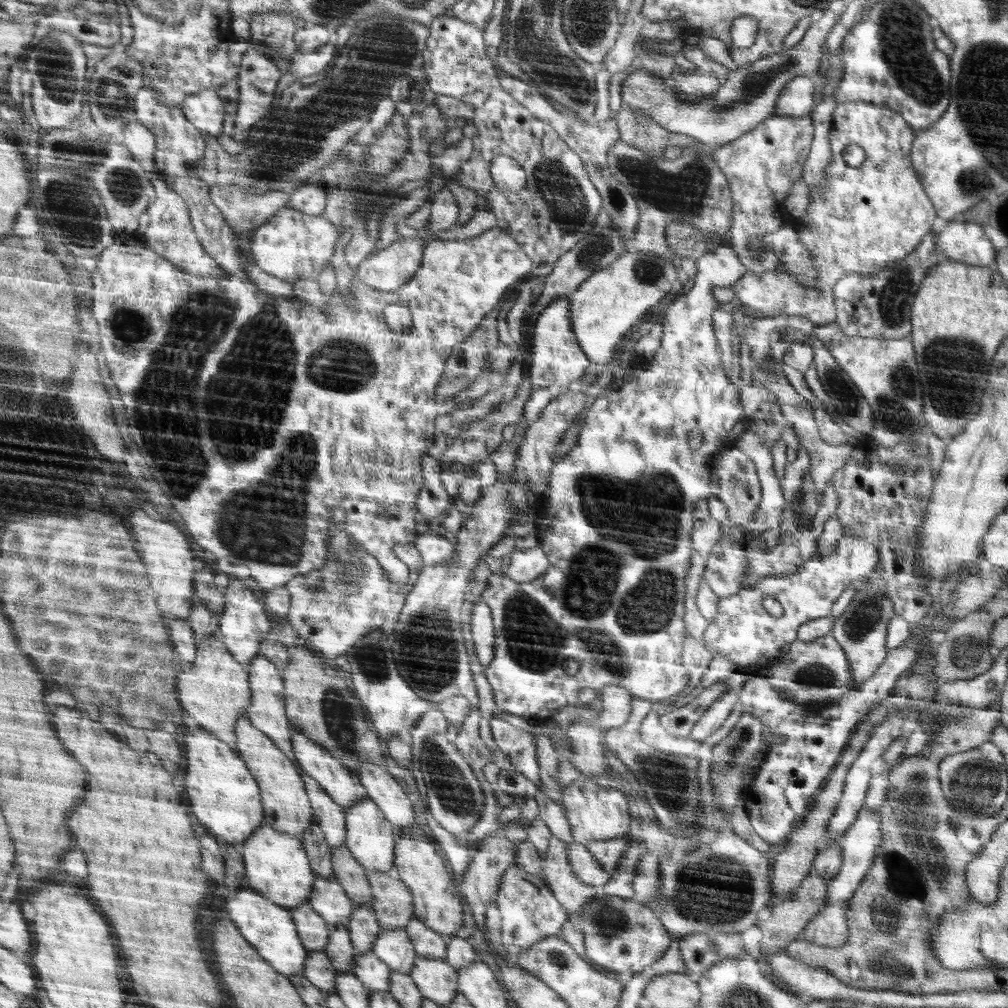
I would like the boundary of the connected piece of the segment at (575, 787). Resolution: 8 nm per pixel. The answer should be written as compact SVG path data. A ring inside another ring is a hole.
M578 780L562 789L558 801L565 810L570 823L574 843L587 846L590 842L622 839L629 833L632 816L630 798L620 789L600 787L593 780Z

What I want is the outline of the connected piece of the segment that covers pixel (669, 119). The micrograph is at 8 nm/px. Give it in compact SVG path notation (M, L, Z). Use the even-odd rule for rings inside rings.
M829 9L820 12L817 16L805 17L784 40L786 45L784 52L761 58L754 64L737 70L731 71L726 66L712 61L710 57L707 57L705 65L687 72L680 70L679 66L671 65L669 81L674 81L676 87L671 86L668 80L663 80L640 68L627 76L621 90L622 102L628 103L637 111L644 112L646 116L661 124L662 128L673 133L688 135L693 140L691 146L682 147L682 156L675 160L668 160L664 156L650 158L648 154L642 152L643 150L626 144L622 139L618 139L618 142L608 150L606 160L608 160L609 170L617 179L620 178L620 182L625 187L628 186L628 190L638 200L639 210L644 210L643 221L639 222L636 230L638 242L656 244L656 238L662 234L662 230L669 222L684 222L698 230L716 232L716 234L726 234L731 230L733 224L730 218L734 218L734 209L730 200L730 181L723 173L720 164L716 163L712 150L738 140L744 133L750 133L772 114L781 117L810 116L810 110L814 106L814 77L820 78L822 71L819 66L823 65L820 60L822 60L825 42L840 18L841 16L830 12Z

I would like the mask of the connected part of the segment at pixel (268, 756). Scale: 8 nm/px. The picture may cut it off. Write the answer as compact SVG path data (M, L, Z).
M246 716L238 722L237 726L237 745L238 753L246 760L247 766L257 782L259 783L262 803L266 814L266 822L271 826L275 827L276 831L282 832L282 834L294 835L294 838L302 838L306 828L315 822L313 816L313 810L305 789L304 781L302 780L301 774L294 763L275 745L275 742L267 735L264 731L261 731L259 727L256 727L249 721Z

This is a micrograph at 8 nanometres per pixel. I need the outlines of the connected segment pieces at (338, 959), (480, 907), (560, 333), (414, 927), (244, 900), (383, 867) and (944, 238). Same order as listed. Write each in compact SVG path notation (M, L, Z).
M330 926L328 944L324 951L337 972L354 970L353 958L356 956L356 952L351 944L349 930L346 926Z
M492 835L484 839L484 843L472 853L470 865L466 869L466 873L462 875L460 880L460 893L464 894L464 898L468 900L468 906L472 910L476 924L482 932L485 940L487 938L486 926L484 926L484 914L486 914L486 906L492 903L492 896L499 893L502 885L503 875L508 869L514 869L516 866L516 850L517 844L508 842L503 835Z
M570 295L557 298L543 310L536 321L532 346L527 350L528 358L532 362L528 366L528 376L534 389L576 386L591 364L591 360L587 358L586 352L575 337L570 308Z
M412 918L412 922L406 926L405 931L411 937L418 957L445 960L447 940L442 938L441 934L438 934L416 918Z
M250 886L239 889L236 896L230 898L230 914L236 920L236 926L240 926L244 938L248 938L248 942L252 942L252 946L280 974L288 978L298 973L303 974L304 961L308 952L299 937L298 927L295 925L291 911L270 899L263 898Z
M370 798L360 801L345 810L346 842L345 846L352 857L367 871L388 873L394 870L395 848L400 836L400 827L390 822L377 804Z
M954 221L936 236L941 259L971 263L974 266L994 264L998 251L983 227L973 221Z

